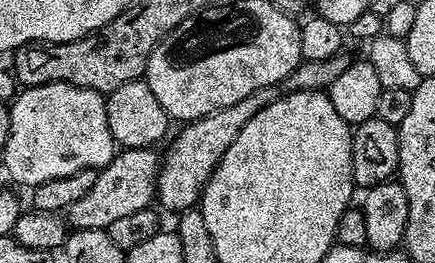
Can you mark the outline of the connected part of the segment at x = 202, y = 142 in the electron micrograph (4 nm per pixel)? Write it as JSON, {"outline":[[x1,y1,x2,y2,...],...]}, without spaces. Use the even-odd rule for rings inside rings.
{"outline":[[341,53,334,57,326,57,326,61,304,59,280,84,266,85,262,89,250,93,250,97,242,97,242,101,234,101,234,105,226,105,226,109,215,111,209,115,203,115,201,119,191,120,187,125,181,126,184,128,177,133,176,140,169,145,168,152,163,152,160,160,160,172,156,178,156,199,158,203,161,203,159,206,165,212,168,210,176,211,175,213,183,213,193,210,199,204,200,197,204,193,204,187,210,181,210,177,214,173,216,166,222,161,226,149,230,149,230,145,234,145,234,137,238,137,238,133,242,133,242,125,246,125,246,121,250,121,250,117,254,117,254,113,258,113,258,109,266,109,266,105,278,101,289,91,327,92,328,86,337,80,348,67,350,59,349,56,346,56,347,54]]}

